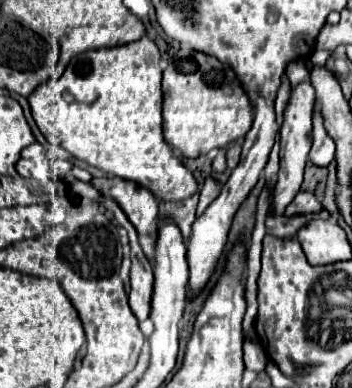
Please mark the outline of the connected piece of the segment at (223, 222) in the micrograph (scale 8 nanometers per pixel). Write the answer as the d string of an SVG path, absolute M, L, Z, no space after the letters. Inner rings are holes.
M256 102L256 118L254 118L254 124L252 124L250 132L246 134L246 138L242 142L242 156L240 156L238 166L230 174L230 178L224 184L220 196L206 208L206 212L192 226L192 234L190 234L190 240L188 240L188 254L186 254L188 256L188 266L190 266L188 298L198 294L206 286L206 282L208 282L208 278L210 278L210 274L212 274L212 270L214 270L214 266L216 266L216 262L218 262L218 258L224 250L232 216L236 214L238 206L248 196L248 192L252 190L252 186L256 184L260 172L264 170L264 166L268 162L268 154L272 150L276 130L278 130L278 126L276 126L274 106L266 106L266 102Z

